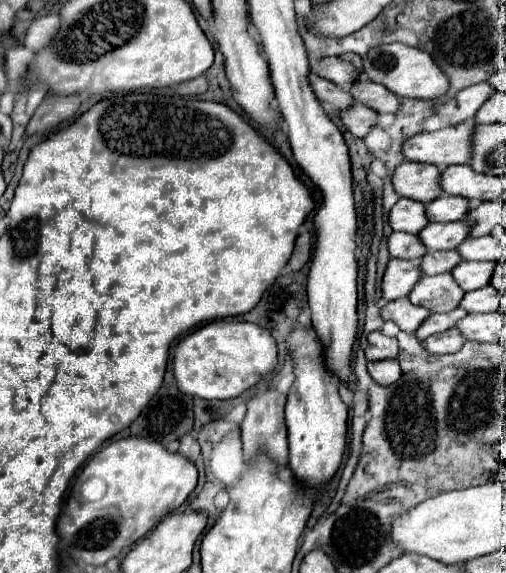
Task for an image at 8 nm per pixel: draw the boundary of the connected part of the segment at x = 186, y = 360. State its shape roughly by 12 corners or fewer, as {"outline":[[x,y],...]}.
{"outline":[[217,320],[173,352],[183,394],[235,398],[277,364],[273,336]]}

